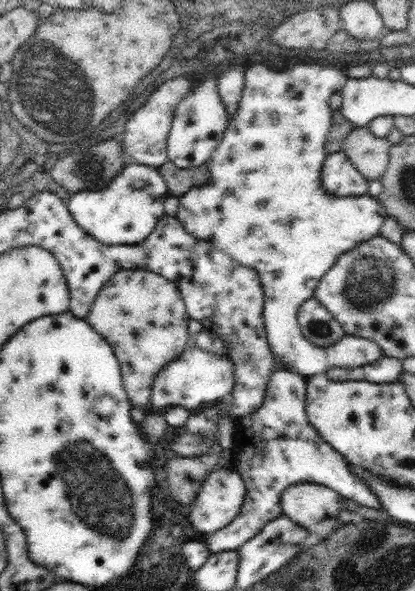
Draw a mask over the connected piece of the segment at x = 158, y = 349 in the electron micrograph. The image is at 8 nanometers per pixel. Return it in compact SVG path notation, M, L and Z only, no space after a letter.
M121 270L115 272L97 292L85 322L101 336L113 350L119 370L123 390L131 406L149 408L149 388L153 376L167 364L175 360L187 344L189 316L185 314L185 304L175 282L147 270Z

